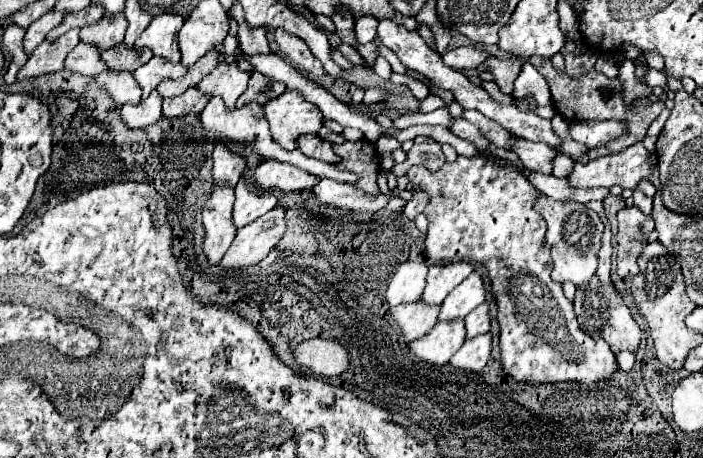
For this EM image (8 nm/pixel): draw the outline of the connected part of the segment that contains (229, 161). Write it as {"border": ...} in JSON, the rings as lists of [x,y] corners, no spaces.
{"border":[[[225,146],[213,150],[213,180],[215,186],[235,186],[243,174],[245,160]]]}

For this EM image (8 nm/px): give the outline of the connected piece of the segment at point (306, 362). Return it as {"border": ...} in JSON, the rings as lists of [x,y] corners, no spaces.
{"border":[[[303,340],[293,348],[293,360],[301,372],[331,378],[347,368],[347,350],[333,340]]]}

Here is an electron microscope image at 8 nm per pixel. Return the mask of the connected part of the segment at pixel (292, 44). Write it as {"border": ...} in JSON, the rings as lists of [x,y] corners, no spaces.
{"border":[[[275,30],[275,42],[281,50],[281,54],[303,74],[309,74],[313,78],[319,78],[325,74],[321,68],[321,62],[311,54],[311,50],[305,46],[305,42],[293,34],[287,34],[285,30]]]}

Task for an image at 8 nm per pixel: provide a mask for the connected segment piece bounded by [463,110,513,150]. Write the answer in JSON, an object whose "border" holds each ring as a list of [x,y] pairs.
{"border":[[[463,110],[463,118],[465,118],[467,122],[471,122],[471,124],[475,124],[479,130],[483,130],[483,136],[485,136],[491,144],[495,144],[495,146],[499,146],[499,148],[505,148],[505,150],[511,148],[511,142],[513,142],[511,132],[503,130],[497,122],[493,122],[491,118],[483,116],[479,110]]]}

